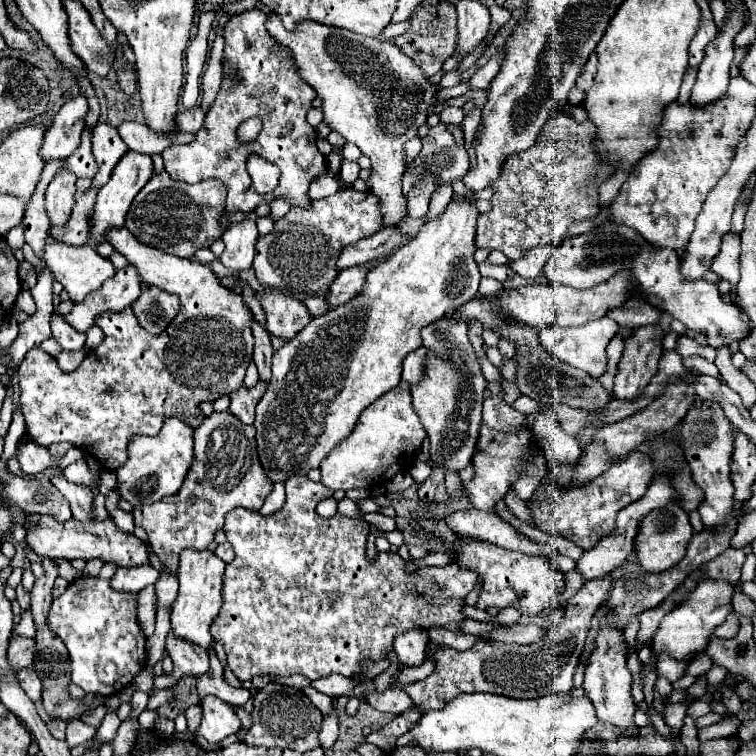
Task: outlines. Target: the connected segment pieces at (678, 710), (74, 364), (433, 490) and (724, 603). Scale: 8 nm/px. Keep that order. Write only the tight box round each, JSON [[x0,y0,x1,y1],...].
[[665,704,688,734],[56,348,88,372],[418,466,446,502],[652,580,736,660]]

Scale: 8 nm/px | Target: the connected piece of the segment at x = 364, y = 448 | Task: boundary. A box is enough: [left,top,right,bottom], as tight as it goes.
[322,350,426,490]

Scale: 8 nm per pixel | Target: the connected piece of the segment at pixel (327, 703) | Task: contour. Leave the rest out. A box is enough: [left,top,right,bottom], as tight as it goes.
[302,686,334,714]

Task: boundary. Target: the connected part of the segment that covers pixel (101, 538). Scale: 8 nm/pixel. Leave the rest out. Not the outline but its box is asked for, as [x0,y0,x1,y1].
[26,516,148,566]

